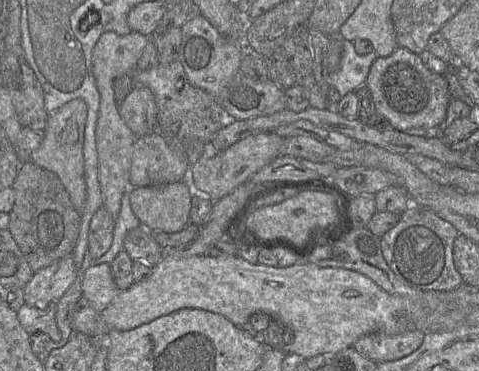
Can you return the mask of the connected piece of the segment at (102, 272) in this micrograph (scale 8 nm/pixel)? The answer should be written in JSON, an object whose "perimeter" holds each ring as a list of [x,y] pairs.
{"perimeter":[[[108,263],[90,265],[83,276],[82,296],[98,313],[111,303],[118,289]]]}

